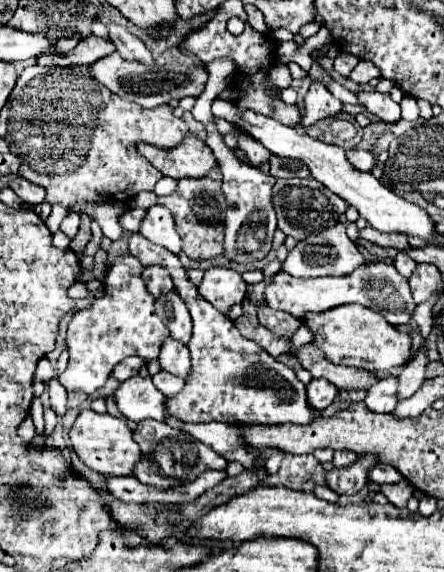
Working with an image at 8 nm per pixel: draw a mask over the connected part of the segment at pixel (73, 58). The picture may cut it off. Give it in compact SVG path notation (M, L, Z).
M90 36L86 40L82 40L74 50L70 50L66 56L44 55L37 58L37 64L40 66L90 66L92 62L108 56L110 52L114 52L112 42L98 38L98 36Z

